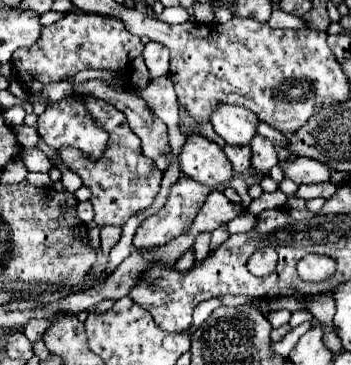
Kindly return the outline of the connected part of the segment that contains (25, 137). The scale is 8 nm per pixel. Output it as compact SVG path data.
M22 124L22 126L18 126L16 128L16 136L18 136L18 140L20 140L20 144L24 146L24 148L34 148L40 140L38 140L38 136L32 136L34 132L30 132L30 128L26 126L26 124Z

